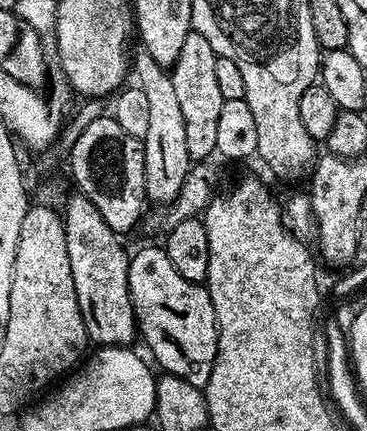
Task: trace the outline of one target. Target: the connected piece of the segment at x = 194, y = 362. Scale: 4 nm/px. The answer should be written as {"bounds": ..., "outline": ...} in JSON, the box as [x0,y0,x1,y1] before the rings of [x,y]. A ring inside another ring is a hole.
{"bounds":[129,245,217,389],"outline":[[[157,245],[141,247],[130,254],[129,292],[137,318],[137,329],[140,338],[145,338],[145,343],[153,354],[152,362],[158,368],[161,366],[162,372],[183,377],[183,381],[191,381],[191,385],[203,389],[211,377],[213,362],[217,356],[217,318],[211,305],[208,286],[187,281],[187,277],[179,277],[179,273],[175,273],[175,265],[171,265],[171,257],[167,257],[164,246]]]}

